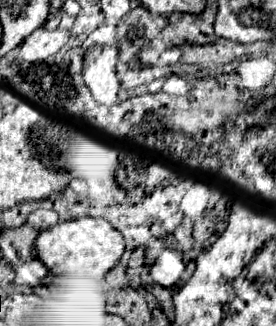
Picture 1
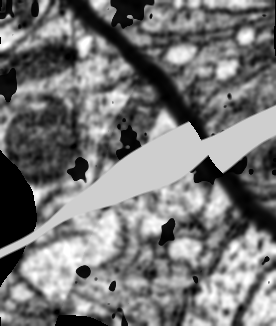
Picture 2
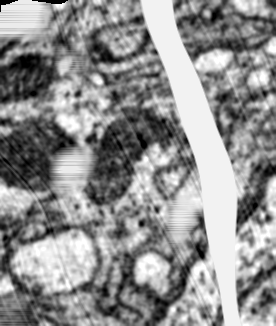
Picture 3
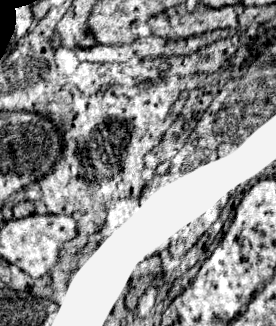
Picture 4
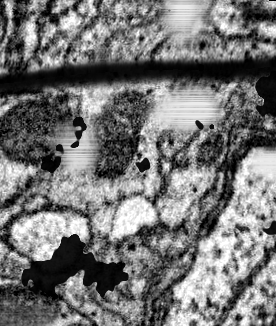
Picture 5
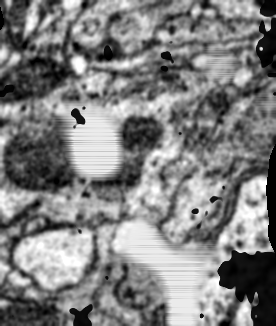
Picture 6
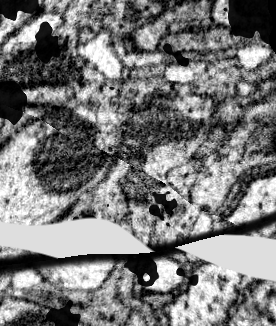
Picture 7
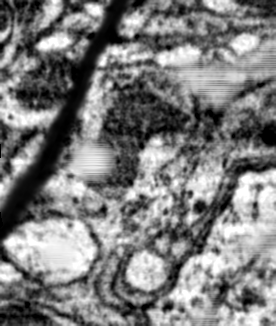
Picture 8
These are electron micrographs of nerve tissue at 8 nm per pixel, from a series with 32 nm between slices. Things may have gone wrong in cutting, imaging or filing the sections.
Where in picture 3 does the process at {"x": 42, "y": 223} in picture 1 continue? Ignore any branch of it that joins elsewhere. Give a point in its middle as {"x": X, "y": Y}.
{"x": 35, "y": 229}

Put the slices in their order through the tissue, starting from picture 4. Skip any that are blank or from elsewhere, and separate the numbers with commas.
4, 5, 6, 2, 3, 8, 7, 1

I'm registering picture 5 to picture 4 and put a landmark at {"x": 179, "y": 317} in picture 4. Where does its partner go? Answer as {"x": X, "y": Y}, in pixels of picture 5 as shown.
{"x": 177, "y": 303}

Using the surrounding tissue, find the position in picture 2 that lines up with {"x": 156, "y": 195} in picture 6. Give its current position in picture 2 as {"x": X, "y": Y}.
{"x": 185, "y": 186}

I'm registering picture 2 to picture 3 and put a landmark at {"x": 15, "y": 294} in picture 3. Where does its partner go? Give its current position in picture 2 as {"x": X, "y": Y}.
{"x": 35, "y": 302}

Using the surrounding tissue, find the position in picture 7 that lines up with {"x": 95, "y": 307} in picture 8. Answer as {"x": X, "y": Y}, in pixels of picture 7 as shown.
{"x": 112, "y": 314}

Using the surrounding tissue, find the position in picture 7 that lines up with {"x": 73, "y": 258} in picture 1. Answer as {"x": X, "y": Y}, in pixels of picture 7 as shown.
{"x": 68, "y": 270}

